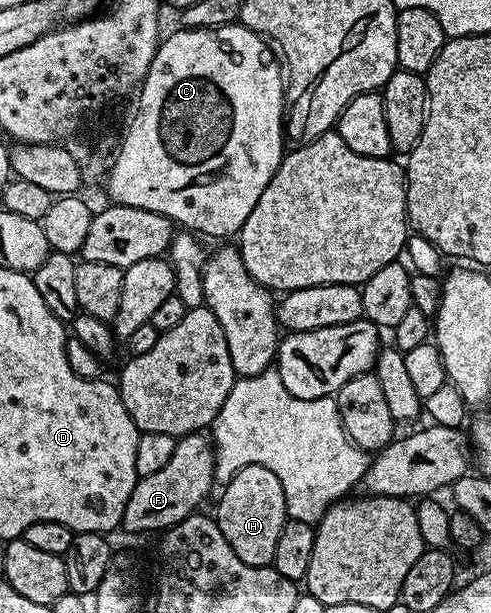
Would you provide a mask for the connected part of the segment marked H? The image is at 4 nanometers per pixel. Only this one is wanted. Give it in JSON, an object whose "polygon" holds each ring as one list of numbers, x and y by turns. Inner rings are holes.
{"polygon":[[260,464,240,468,230,482,221,487,218,507,212,511,212,517,218,523,224,540,249,566,269,566,276,556,276,544,280,541,280,532,288,521,284,504,284,488,276,480,276,472,268,472]]}

